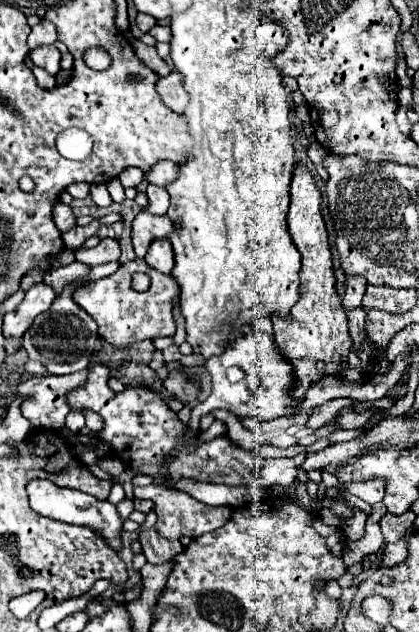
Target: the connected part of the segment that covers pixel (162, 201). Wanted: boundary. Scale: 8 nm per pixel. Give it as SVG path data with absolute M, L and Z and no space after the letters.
M148 184L146 196L150 200L150 204L146 208L148 212L152 212L152 214L166 214L166 210L170 206L170 194L166 192L166 188L156 186L156 184Z

